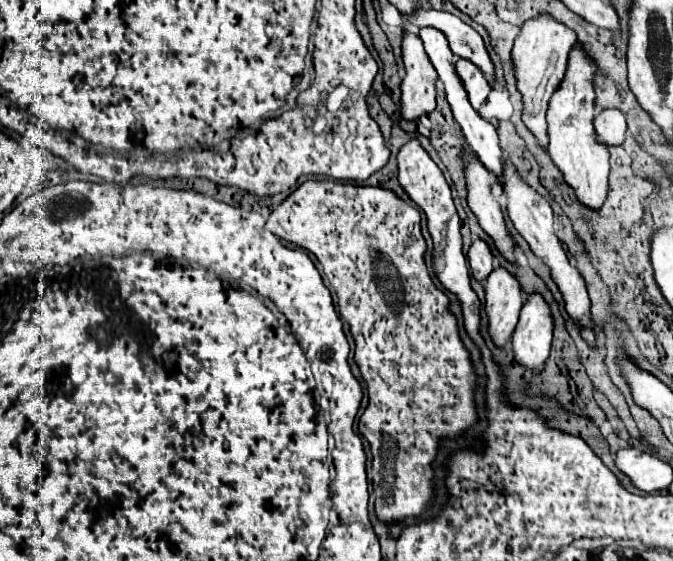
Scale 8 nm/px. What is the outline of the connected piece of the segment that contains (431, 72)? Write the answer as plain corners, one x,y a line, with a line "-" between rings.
405,32
403,62
407,76
401,82
401,118
417,122
435,110
435,78
437,72
429,62
419,36

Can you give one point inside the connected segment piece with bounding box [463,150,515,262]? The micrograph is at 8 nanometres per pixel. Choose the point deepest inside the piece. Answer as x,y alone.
484,192

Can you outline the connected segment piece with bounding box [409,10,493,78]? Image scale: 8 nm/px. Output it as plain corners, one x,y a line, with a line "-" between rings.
415,10
409,14
409,22
415,28
435,28
443,32
453,54
473,62
485,74
485,78
493,78
493,62
485,50
481,36
457,16
437,10

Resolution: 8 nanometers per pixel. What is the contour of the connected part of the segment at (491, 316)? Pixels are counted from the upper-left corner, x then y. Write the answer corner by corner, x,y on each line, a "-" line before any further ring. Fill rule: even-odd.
495,268
485,282
485,314
487,332
495,346
503,348
519,320
523,294
519,282
505,270

